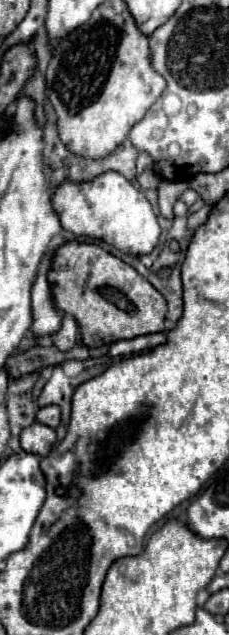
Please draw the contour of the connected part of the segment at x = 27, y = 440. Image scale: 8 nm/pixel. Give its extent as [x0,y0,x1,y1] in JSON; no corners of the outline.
[21,422,57,456]

